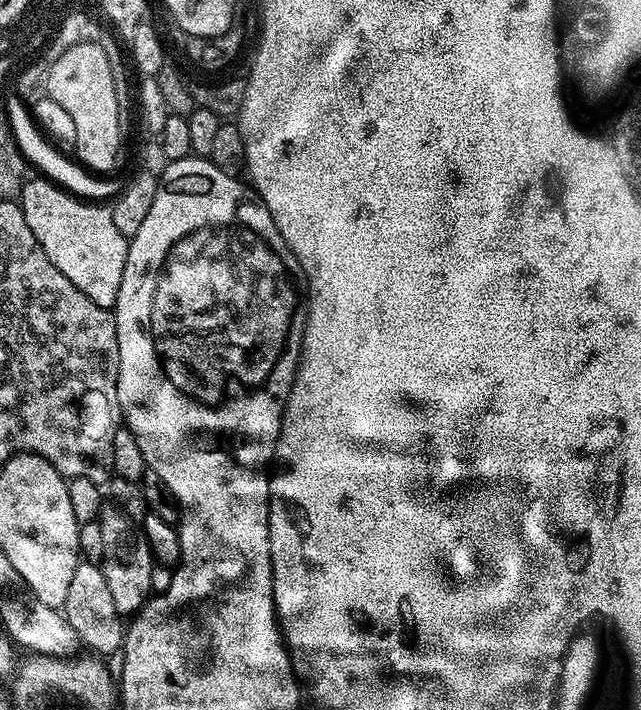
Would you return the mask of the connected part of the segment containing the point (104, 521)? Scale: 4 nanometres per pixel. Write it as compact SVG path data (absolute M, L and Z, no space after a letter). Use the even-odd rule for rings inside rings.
M105 503L100 510L99 522L102 526L102 543L106 545L99 565L102 574L106 574L106 586L110 586L114 606L118 606L120 613L135 614L153 595L150 586L150 574L154 567L152 551L137 521L127 516L115 503Z

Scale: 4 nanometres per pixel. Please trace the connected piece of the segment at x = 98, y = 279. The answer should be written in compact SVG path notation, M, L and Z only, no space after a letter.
M37 179L25 180L18 201L22 214L26 214L26 226L34 230L34 238L38 238L38 246L46 250L46 258L50 258L50 262L54 262L54 266L58 266L90 302L115 309L129 237L123 236L118 226L114 226L111 207L72 195L49 179Z

